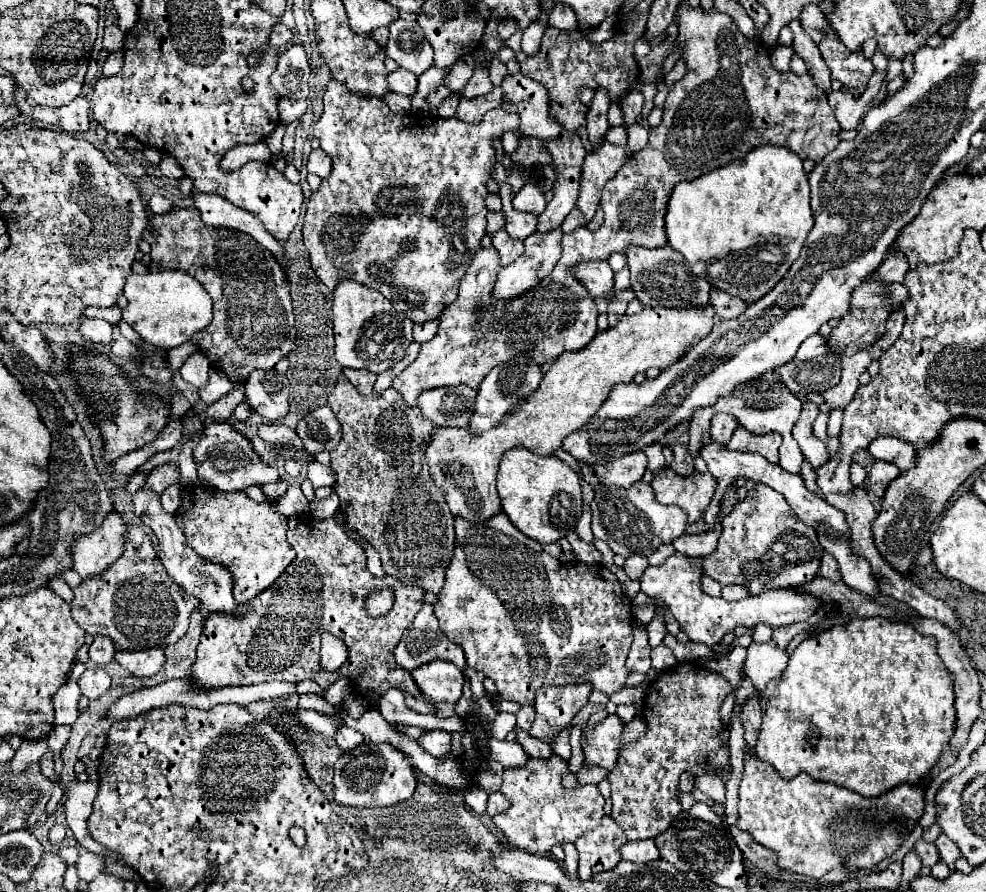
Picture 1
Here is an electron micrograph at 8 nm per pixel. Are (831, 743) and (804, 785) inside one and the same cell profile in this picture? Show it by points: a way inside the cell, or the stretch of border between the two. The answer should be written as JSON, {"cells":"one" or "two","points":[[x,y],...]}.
{"cells":"two","points":[[771,764],[775,771],[786,780],[805,772],[811,775],[812,778],[816,778],[816,780],[833,783],[833,785],[849,789]]}

